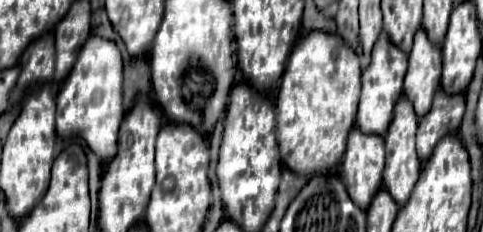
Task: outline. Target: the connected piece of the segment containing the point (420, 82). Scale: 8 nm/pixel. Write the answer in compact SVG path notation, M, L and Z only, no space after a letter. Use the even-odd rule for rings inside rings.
M417 29L403 93L411 99L415 113L423 115L431 109L431 97L441 81L441 49L429 41L425 29Z

